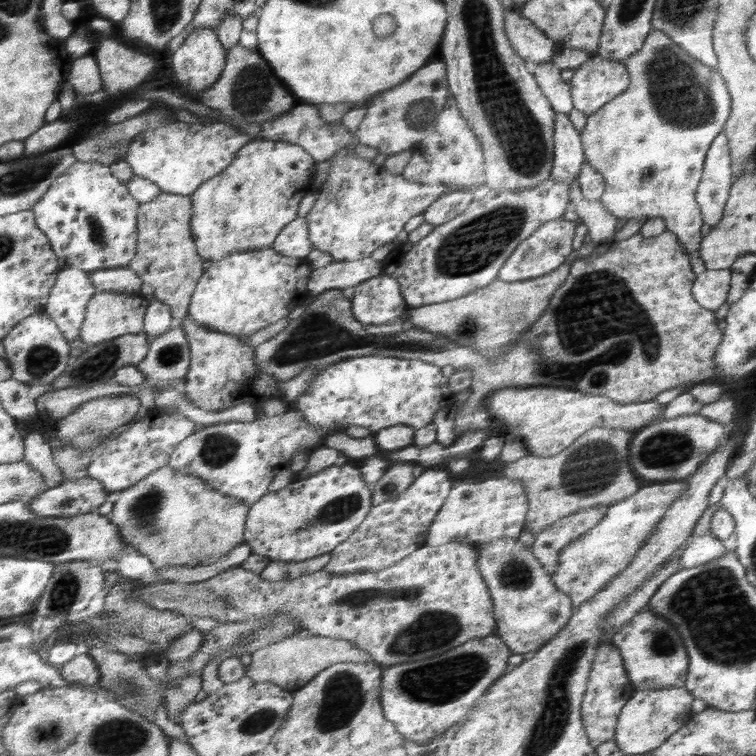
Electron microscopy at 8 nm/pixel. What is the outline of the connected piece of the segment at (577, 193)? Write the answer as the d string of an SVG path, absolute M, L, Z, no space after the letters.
M579 182L569 185L570 204L575 214L586 224L587 234L595 246L612 241L618 228L618 217L611 214L599 200L586 200Z

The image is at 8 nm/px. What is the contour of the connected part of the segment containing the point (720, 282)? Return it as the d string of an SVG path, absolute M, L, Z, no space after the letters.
M707 269L695 278L691 291L703 308L717 311L726 301L730 284L730 269Z

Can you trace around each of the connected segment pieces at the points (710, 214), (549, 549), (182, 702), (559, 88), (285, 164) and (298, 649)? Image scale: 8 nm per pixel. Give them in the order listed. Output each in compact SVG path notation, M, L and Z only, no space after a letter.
M722 132L707 152L702 182L696 195L703 223L710 225L710 228L722 219L733 182L730 147L727 136Z
M594 505L560 519L559 522L552 523L552 526L544 527L535 538L532 544L532 552L535 553L536 560L547 569L548 572L555 572L559 567L560 552L574 543L584 532L596 527L602 522L609 510L608 505Z
M200 673L188 675L181 680L170 682L168 689L166 689L168 720L172 720L174 724L182 724L179 718L180 711L184 711L184 707L194 701L196 694L200 692L201 688L202 678Z
M536 63L530 66L537 85L548 98L554 111L568 114L572 112L573 100L569 82L560 78L562 70L554 64Z
M252 141L240 150L226 170L190 196L191 232L202 262L220 261L232 252L271 247L280 232L298 217L302 198L313 189L309 172L315 164L311 153L288 141Z
M306 630L284 638L280 642L264 645L251 655L252 664L246 668L246 674L252 681L269 681L291 692L300 690L310 680L313 680L316 674L330 666L342 662L366 663L371 661L371 657L364 650L356 648L351 642L318 634L307 634Z

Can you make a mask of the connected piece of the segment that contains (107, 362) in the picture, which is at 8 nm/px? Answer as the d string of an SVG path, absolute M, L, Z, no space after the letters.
M138 333L135 335L124 335L118 339L107 340L104 343L98 343L77 358L75 362L68 364L68 368L62 375L52 384L52 387L43 389L42 391L65 388L86 388L94 387L111 379L116 371L126 365L137 365L147 356L147 352L151 348L151 339L146 333Z

